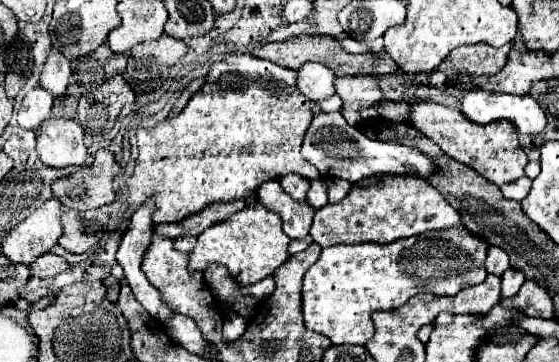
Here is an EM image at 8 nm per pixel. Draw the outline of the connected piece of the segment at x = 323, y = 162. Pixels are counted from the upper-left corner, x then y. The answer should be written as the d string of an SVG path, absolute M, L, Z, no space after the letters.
M341 113L315 115L303 139L301 151L303 151L303 157L311 165L315 165L323 177L341 177L351 183L357 183L361 179L369 179L375 175L405 175L405 177L429 179L441 173L433 163L433 159L429 159L429 155L401 143L369 139L357 127L351 127Z

